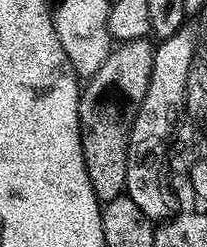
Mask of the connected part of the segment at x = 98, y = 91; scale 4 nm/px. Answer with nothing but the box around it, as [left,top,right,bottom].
[79,38,155,202]

